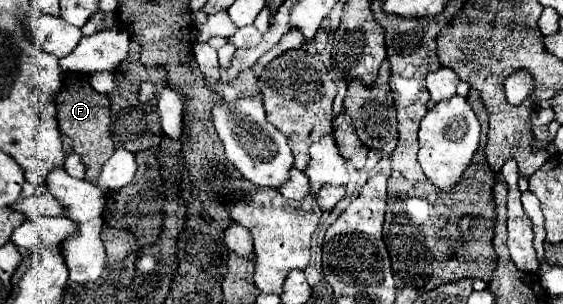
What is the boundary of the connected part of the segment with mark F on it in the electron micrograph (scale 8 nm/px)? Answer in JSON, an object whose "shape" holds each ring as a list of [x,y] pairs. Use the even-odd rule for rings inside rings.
{"shape":[[[75,73],[65,75],[63,87],[59,94],[55,96],[55,106],[57,106],[57,120],[59,120],[59,130],[61,134],[69,136],[73,140],[73,150],[81,156],[87,172],[85,180],[93,182],[99,180],[99,172],[103,168],[103,162],[113,156],[115,144],[109,132],[111,124],[111,108],[109,108],[109,98],[93,90],[89,84],[88,78]]]}

